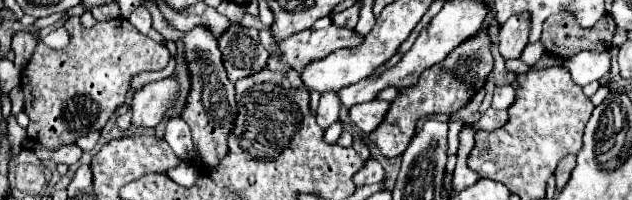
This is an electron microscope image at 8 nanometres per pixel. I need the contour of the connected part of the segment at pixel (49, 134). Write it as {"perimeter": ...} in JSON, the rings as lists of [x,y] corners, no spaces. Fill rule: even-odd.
{"perimeter":[[[69,17],[63,25],[69,33],[69,45],[63,49],[51,49],[45,43],[37,43],[33,57],[21,75],[21,89],[25,93],[23,111],[29,117],[27,135],[47,149],[57,149],[63,145],[73,145],[79,137],[91,131],[103,129],[107,119],[115,113],[119,105],[125,103],[127,89],[131,87],[131,77],[143,71],[161,71],[169,63],[169,49],[155,43],[147,35],[139,33],[127,19],[111,19],[95,23],[93,27],[83,27],[79,17]]]}

